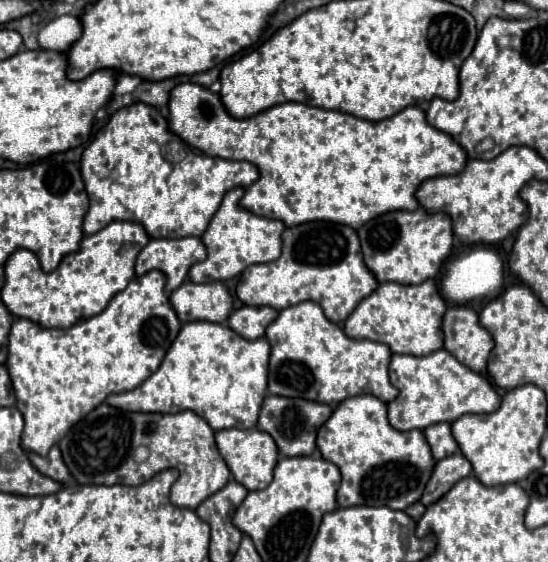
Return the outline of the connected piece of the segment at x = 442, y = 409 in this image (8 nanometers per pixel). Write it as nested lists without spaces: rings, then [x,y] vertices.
[[[448,350],[428,356],[394,354],[390,362],[390,382],[400,390],[396,400],[388,404],[388,420],[396,430],[408,432],[428,428],[438,422],[454,422],[462,414],[488,414],[500,408],[502,398],[490,380],[458,362]]]

